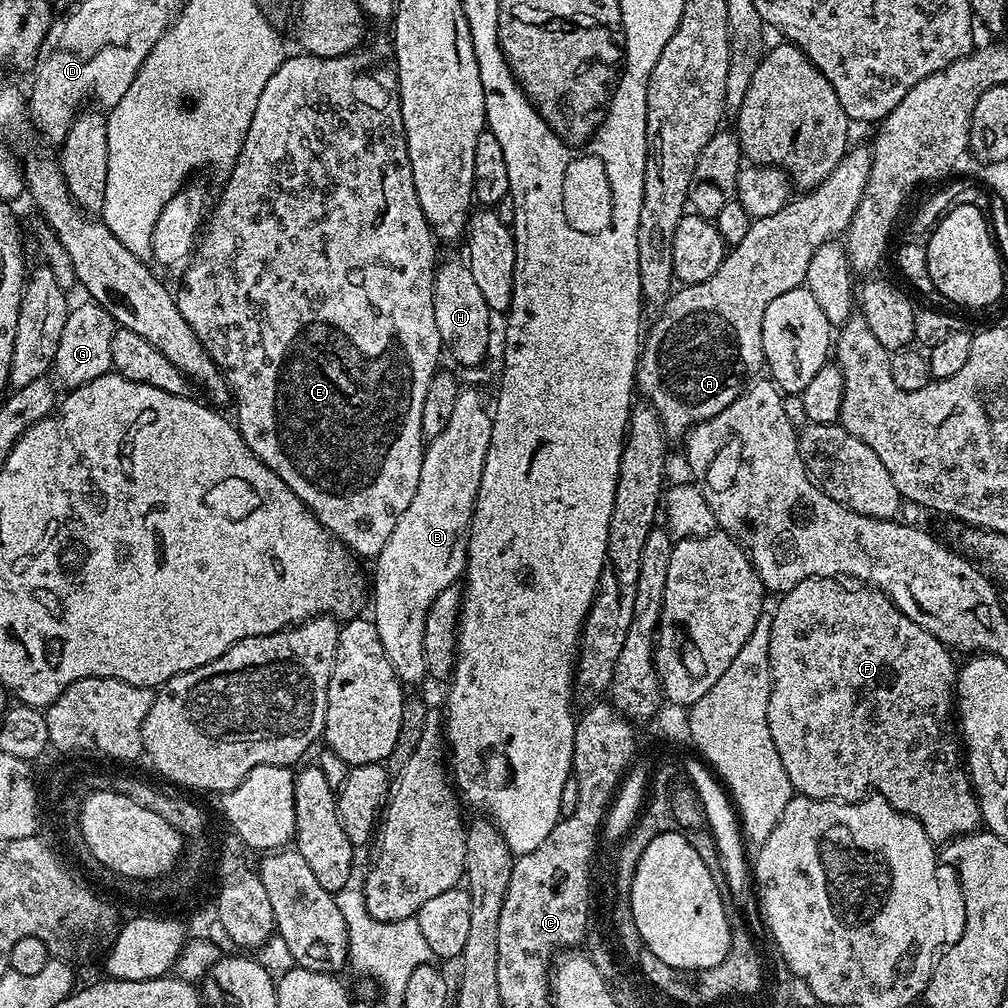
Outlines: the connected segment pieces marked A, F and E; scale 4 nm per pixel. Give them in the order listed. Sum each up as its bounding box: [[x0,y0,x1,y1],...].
[[636,147,872,437],[768,576,981,846],[174,51,438,558]]

